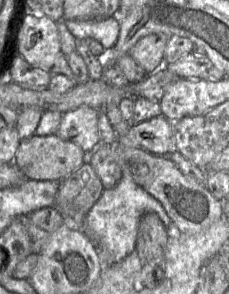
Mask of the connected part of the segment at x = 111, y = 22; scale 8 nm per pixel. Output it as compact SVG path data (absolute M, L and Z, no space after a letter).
M117 16L92 20L65 20L65 24L76 39L95 39L106 50L114 47L120 33Z

